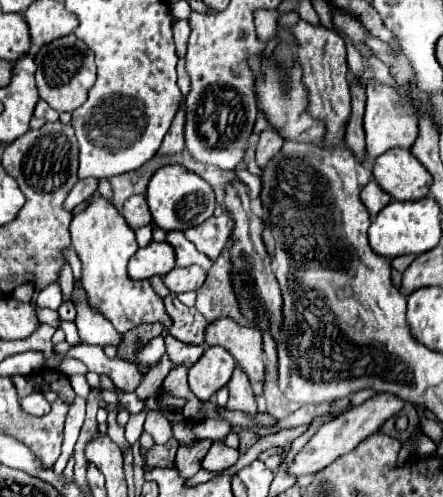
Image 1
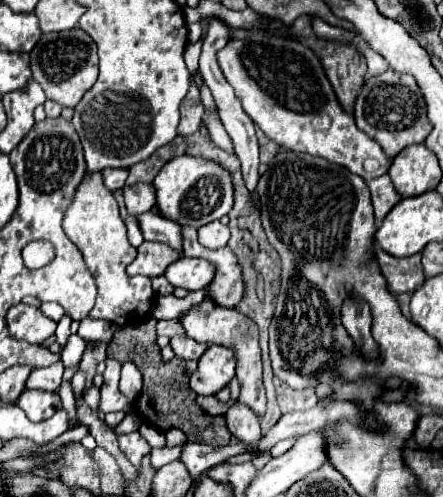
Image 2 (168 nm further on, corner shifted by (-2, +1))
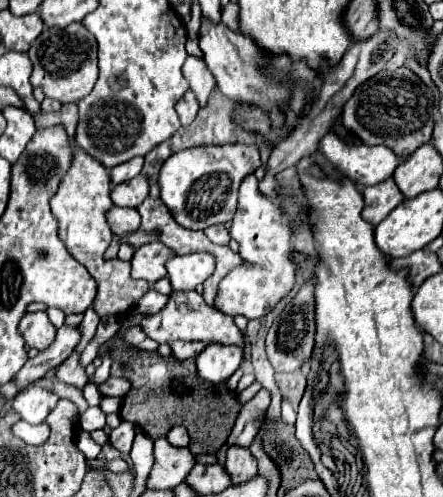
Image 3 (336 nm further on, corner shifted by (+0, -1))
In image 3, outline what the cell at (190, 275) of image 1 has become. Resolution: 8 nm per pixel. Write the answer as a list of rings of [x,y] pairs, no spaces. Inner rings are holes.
[[[191,253],[173,257],[167,263],[167,275],[177,291],[191,291],[197,285],[203,285],[215,271],[215,259],[209,253]]]

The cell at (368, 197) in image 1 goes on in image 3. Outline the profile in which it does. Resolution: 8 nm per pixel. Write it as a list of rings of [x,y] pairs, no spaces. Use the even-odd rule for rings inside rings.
[[[387,179],[387,181],[381,181],[377,185],[371,185],[371,187],[365,187],[363,191],[363,201],[365,201],[365,207],[363,207],[363,217],[371,223],[371,225],[377,225],[381,223],[401,201],[403,201],[403,193],[399,191],[399,187],[395,185],[393,179]]]

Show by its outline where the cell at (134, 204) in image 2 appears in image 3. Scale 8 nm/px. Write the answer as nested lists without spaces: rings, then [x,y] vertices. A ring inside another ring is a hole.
[[[141,175],[133,177],[131,181],[125,181],[123,185],[113,187],[111,199],[119,207],[139,207],[149,195],[149,181]]]

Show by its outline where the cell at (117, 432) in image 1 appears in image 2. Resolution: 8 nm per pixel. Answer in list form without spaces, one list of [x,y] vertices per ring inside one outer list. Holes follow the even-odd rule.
[[[95,385],[85,387],[83,393],[81,393],[81,397],[85,399],[85,403],[87,403],[91,409],[97,409],[97,403],[99,403],[99,389],[97,389]]]

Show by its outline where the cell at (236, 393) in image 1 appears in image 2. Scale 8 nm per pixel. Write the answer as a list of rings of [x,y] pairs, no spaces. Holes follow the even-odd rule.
[[[239,401],[229,407],[227,415],[227,429],[231,431],[233,437],[239,439],[239,443],[245,443],[247,451],[257,451],[257,443],[261,439],[261,427],[259,427],[259,417]]]

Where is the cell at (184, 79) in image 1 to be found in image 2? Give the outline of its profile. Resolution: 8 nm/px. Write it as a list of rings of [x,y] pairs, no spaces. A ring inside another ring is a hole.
[[[191,79],[191,89],[185,95],[185,99],[181,101],[181,123],[179,123],[179,135],[191,135],[195,131],[199,131],[201,125],[201,117],[203,117],[203,103],[199,97],[199,89]]]

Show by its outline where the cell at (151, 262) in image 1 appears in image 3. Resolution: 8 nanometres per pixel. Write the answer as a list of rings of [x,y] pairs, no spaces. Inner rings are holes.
[[[147,243],[141,245],[133,259],[131,259],[131,277],[133,279],[145,279],[149,283],[159,281],[161,277],[167,275],[165,263],[175,257],[175,253],[171,253],[171,249],[167,249],[163,243]]]

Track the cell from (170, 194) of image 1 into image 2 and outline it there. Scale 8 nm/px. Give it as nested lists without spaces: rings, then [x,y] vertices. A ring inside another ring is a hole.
[[[195,155],[173,157],[155,177],[153,187],[157,191],[159,213],[179,225],[191,225],[195,229],[221,219],[233,207],[233,181],[229,171],[211,159],[199,159]]]

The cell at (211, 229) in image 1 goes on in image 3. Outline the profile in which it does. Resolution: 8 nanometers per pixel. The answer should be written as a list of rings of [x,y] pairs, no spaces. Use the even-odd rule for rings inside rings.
[[[211,225],[205,229],[205,235],[209,237],[211,243],[217,243],[217,245],[227,245],[231,239],[225,225]]]

